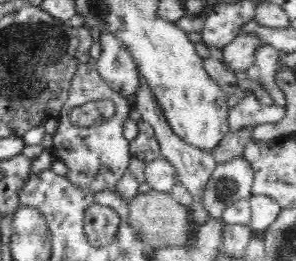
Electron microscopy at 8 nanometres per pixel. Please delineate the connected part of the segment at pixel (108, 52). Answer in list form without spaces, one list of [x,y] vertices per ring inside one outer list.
[[[111,33],[100,36],[101,55],[96,60],[97,72],[106,84],[115,89],[121,96],[135,96],[141,81],[138,66],[132,54]]]

